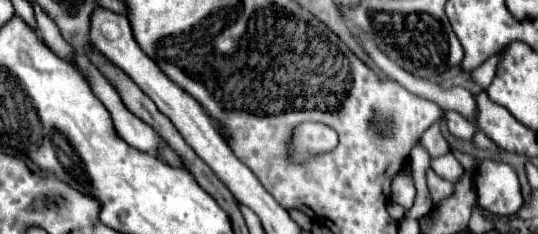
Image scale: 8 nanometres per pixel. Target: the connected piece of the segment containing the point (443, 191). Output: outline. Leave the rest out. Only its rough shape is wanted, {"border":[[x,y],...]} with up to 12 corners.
{"border":[[426,171],[428,189],[434,203],[452,193],[450,181]]}

